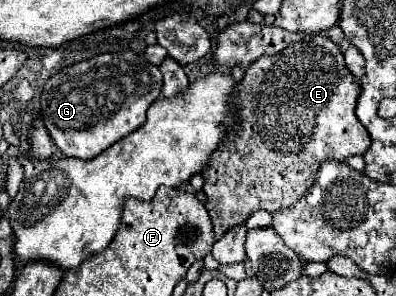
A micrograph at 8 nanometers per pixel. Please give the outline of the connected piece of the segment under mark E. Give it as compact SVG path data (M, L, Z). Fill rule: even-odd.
M313 35L307 41L293 43L273 57L259 57L245 69L243 79L233 89L231 101L239 117L221 139L221 145L211 153L209 167L203 171L203 193L207 197L205 207L215 225L215 239L233 225L245 223L257 209L275 213L277 209L293 207L293 203L313 185L321 161L345 161L351 155L367 153L371 137L355 115L359 93L359 79L355 79L347 69L343 51L325 35Z

